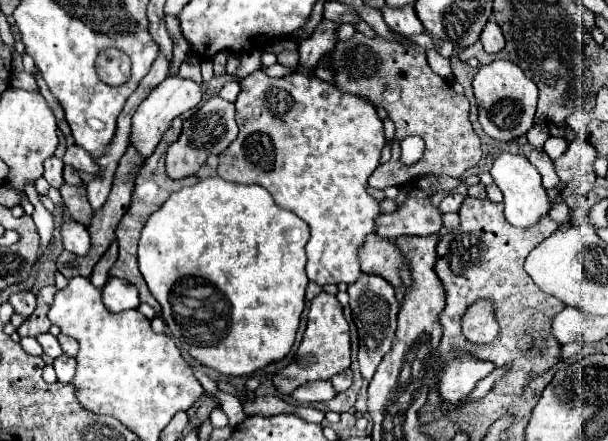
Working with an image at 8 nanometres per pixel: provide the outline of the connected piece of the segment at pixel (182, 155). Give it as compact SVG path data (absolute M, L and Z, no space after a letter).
M214 96L194 116L184 120L180 138L166 150L166 174L172 180L192 176L206 162L210 154L220 154L222 150L226 150L226 146L234 142L236 136L238 136L238 126L234 120L234 104L222 100L220 96Z

